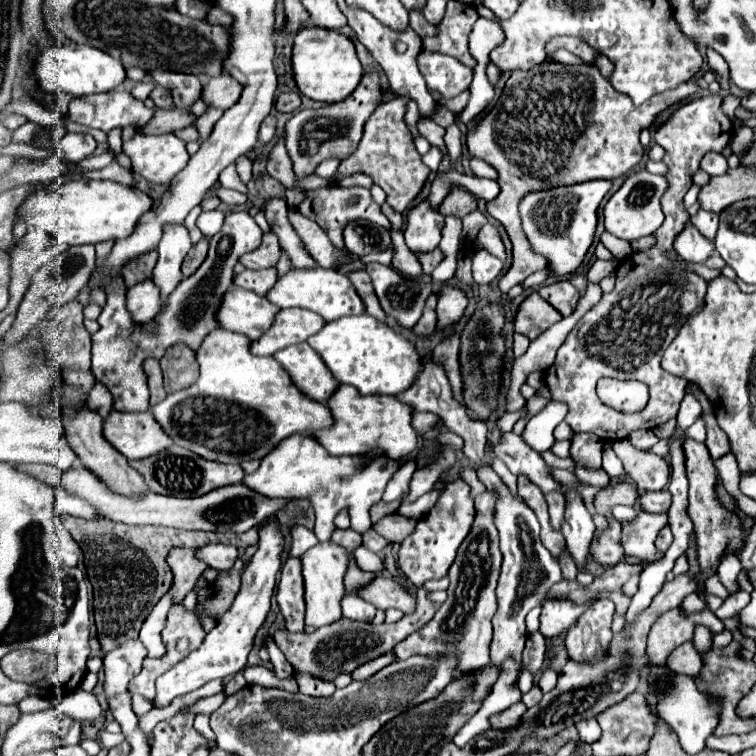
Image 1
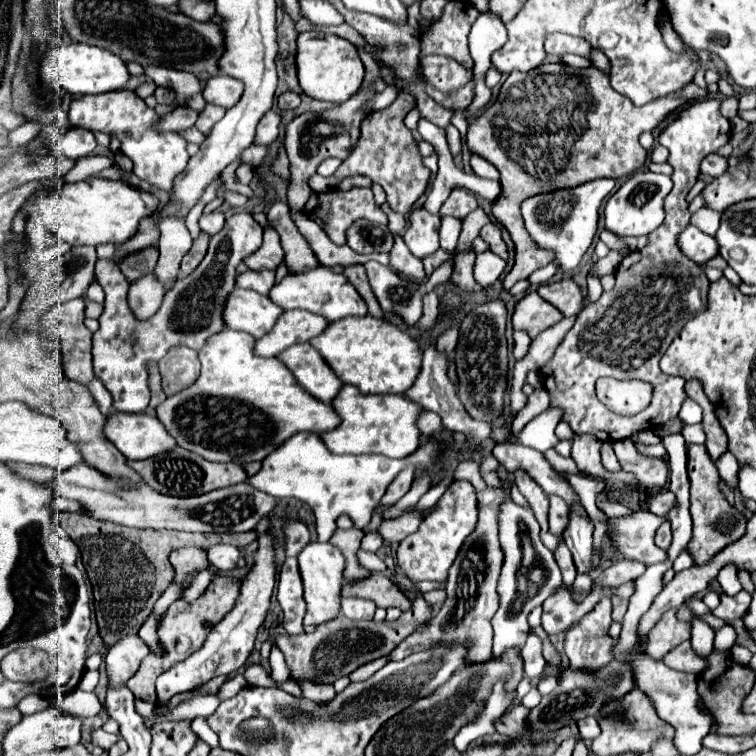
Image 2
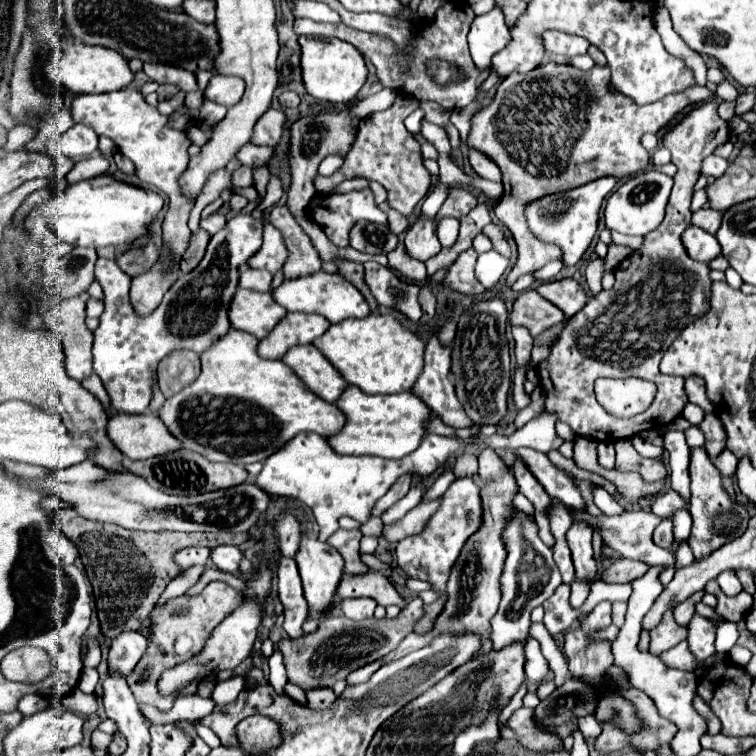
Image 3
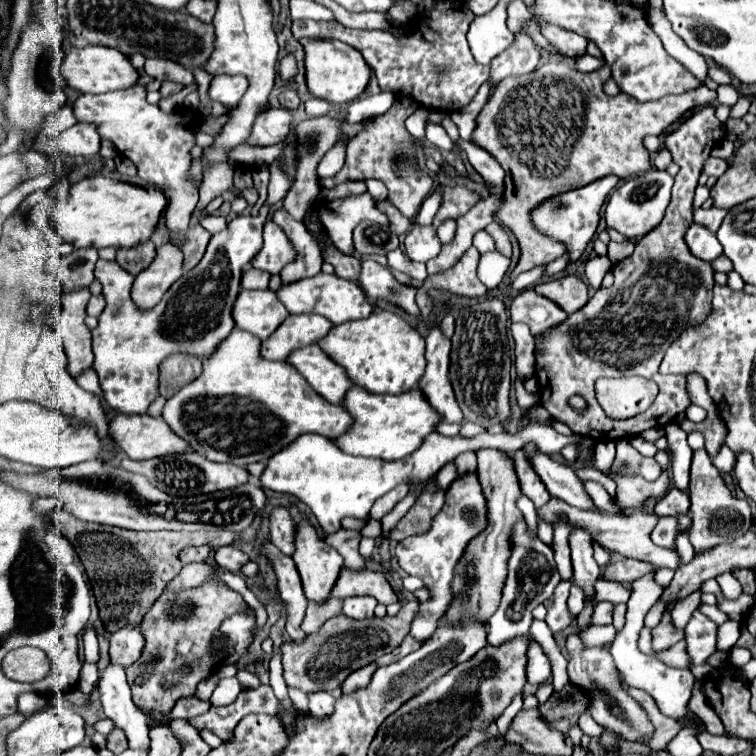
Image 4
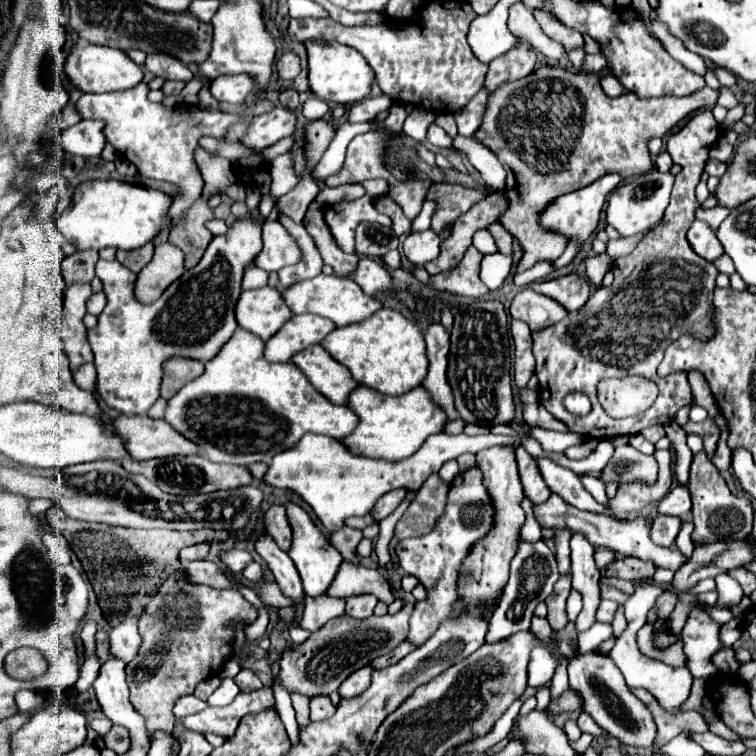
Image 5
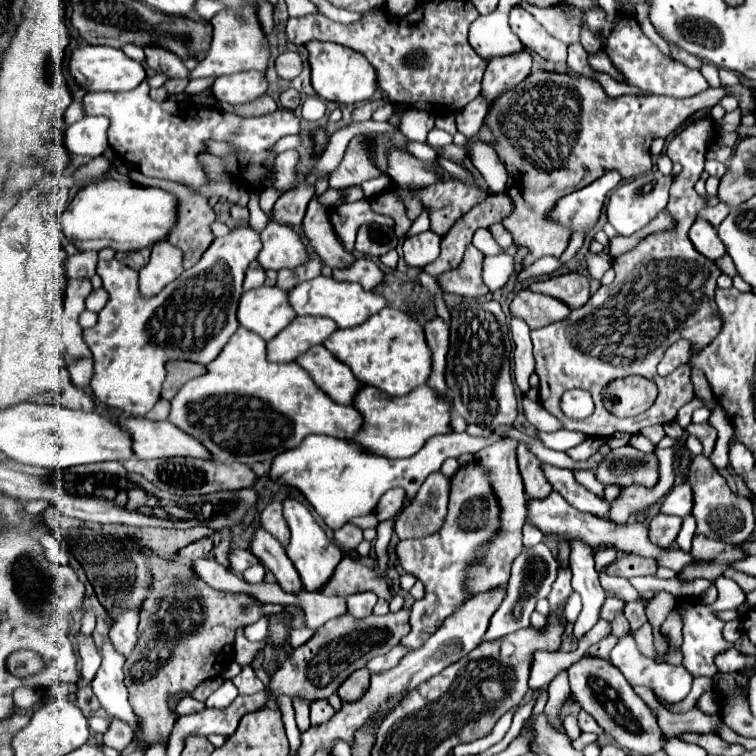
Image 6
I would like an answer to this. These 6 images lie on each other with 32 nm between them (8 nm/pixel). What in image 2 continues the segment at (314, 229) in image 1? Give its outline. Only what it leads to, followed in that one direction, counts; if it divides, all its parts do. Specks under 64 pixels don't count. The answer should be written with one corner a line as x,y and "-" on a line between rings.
292,214
292,220
296,220
296,228
300,228
300,234
308,240
314,256
318,262
326,268
330,266
346,266
346,264
366,264
376,261
380,264
388,264
390,256
374,252
372,254
356,254
348,246
336,246
330,242
326,232
308,216

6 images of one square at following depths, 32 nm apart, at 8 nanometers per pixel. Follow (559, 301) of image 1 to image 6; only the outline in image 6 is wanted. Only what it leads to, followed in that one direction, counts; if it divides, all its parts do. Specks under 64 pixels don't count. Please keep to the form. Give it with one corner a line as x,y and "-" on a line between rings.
578,272
562,274
556,278
550,278
550,280
542,280
542,282
532,282
530,290
552,296
552,298
564,302
570,310
584,306
590,298
588,278
578,274

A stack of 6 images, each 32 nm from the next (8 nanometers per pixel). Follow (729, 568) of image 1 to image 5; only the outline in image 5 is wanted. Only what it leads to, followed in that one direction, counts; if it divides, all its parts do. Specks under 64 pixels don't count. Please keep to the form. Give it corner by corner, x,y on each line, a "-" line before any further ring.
720,574
716,578
716,584
718,584
718,606
720,608
740,602
740,598
744,596
740,584
730,574

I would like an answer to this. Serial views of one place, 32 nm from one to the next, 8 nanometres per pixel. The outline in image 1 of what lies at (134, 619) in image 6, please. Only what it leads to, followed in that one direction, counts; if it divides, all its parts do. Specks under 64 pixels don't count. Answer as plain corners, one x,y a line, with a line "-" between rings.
128,640
120,648
104,656
104,694
106,700
116,696
116,692
126,692
128,682
140,672
146,650
140,640

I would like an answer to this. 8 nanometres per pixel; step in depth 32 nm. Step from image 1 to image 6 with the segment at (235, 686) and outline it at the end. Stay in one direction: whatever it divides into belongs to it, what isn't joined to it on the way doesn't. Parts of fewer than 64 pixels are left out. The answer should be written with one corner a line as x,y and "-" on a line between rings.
224,680
222,686
206,700
206,706
208,706
208,708
224,708
224,706
228,706
236,696
238,696
238,688
234,686
234,682
232,682
232,680

